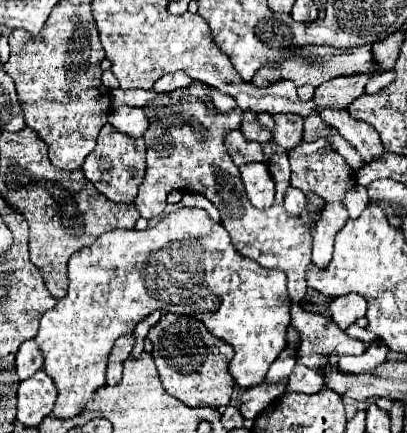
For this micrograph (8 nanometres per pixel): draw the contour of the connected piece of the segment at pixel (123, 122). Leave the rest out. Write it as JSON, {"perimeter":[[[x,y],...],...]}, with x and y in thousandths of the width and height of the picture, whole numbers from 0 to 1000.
{"perimeter":[[[290,247],[290,252],[275,252],[265,284],[280,284],[280,293],[295,307],[339,321],[364,298],[359,252],[354,247]]]}

